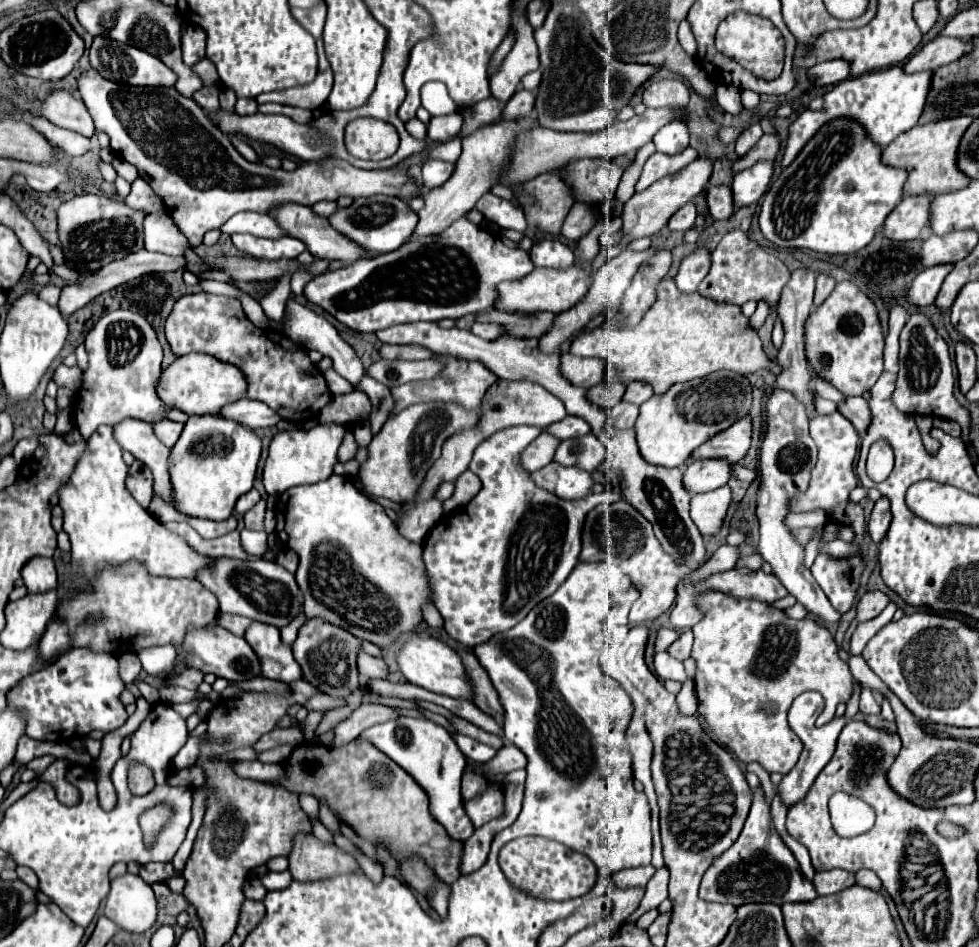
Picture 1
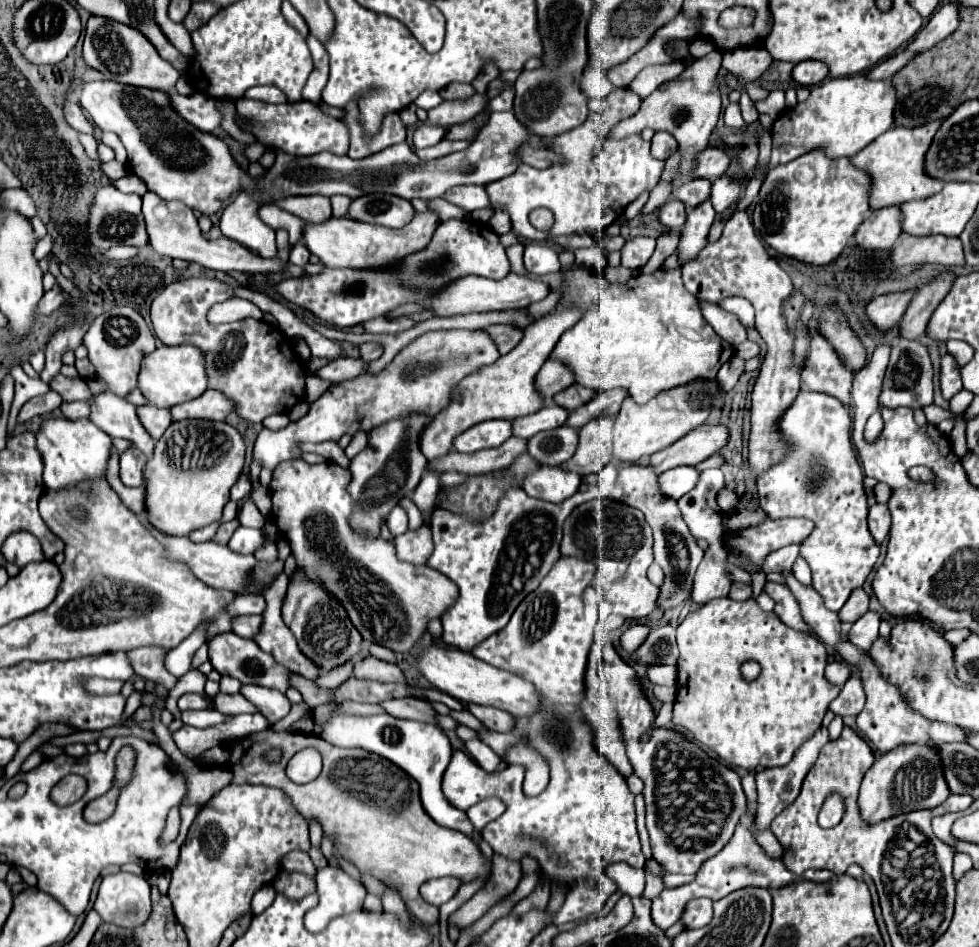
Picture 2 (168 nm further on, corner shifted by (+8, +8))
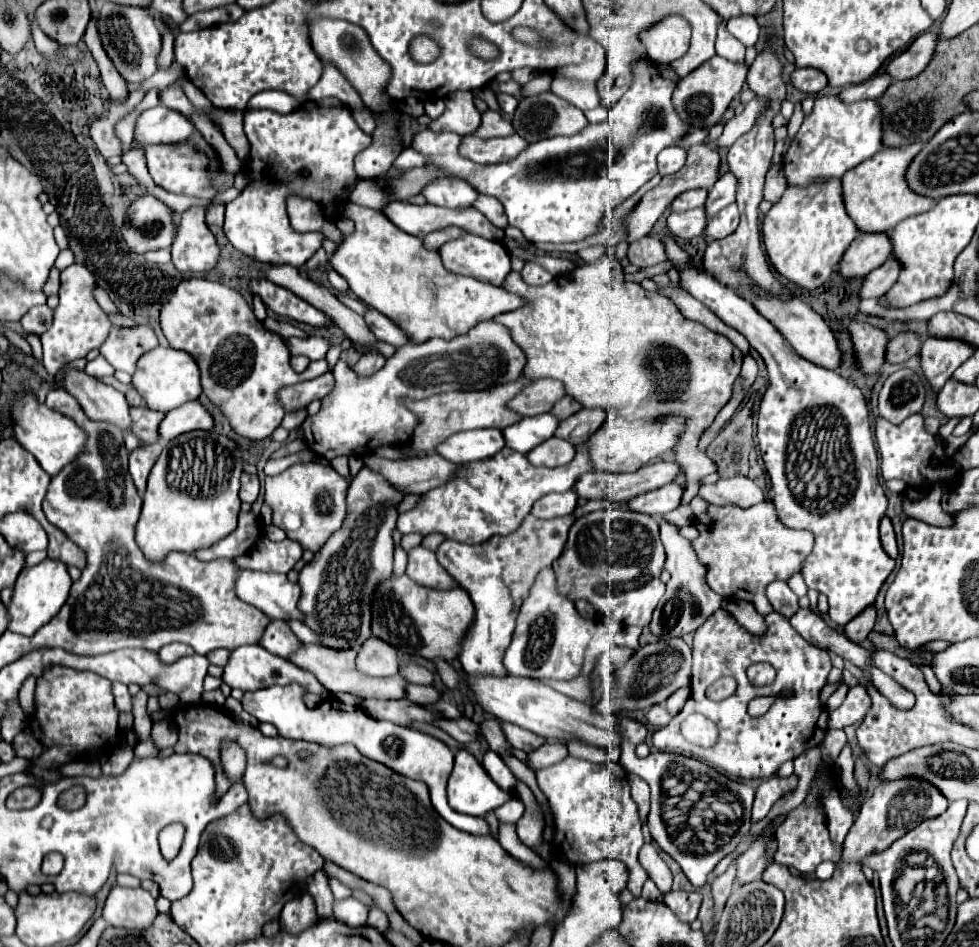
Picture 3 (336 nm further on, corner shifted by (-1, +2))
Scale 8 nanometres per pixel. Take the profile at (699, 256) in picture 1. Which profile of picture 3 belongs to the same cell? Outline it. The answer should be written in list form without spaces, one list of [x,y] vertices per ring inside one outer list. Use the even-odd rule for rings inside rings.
[[[727,171],[719,177],[715,187],[709,191],[709,197],[707,197],[707,203],[705,203],[707,217],[715,215],[723,207],[727,207],[731,201],[735,201],[735,195],[737,195],[737,179],[731,171]]]

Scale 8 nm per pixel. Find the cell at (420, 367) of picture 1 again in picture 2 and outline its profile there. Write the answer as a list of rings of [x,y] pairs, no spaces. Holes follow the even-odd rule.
[[[340,357],[338,361],[332,361],[330,365],[322,367],[316,375],[318,377],[326,377],[328,381],[348,381],[348,379],[354,379],[358,375],[362,375],[366,371],[366,363],[360,361],[360,359],[352,359],[352,357]]]

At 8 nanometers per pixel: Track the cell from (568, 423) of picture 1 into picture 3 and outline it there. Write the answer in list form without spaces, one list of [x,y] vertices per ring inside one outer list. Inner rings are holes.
[[[551,413],[523,417],[521,423],[515,423],[503,429],[503,439],[509,449],[527,455],[533,447],[553,437],[557,425],[559,425],[559,419],[555,419]]]

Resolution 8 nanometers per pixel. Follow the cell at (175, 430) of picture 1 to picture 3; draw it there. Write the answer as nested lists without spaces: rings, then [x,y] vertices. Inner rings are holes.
[[[131,407],[131,433],[137,435],[145,443],[155,443],[159,441],[157,427],[159,421],[163,419],[163,413],[153,411],[149,407]]]

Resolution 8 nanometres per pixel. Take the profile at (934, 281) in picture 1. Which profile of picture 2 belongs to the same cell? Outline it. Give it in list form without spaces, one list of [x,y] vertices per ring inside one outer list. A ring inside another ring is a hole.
[[[896,291],[896,293],[886,293],[876,299],[872,299],[866,307],[866,315],[882,329],[888,331],[896,323],[900,323],[904,311],[908,309],[910,301],[914,297],[914,291]]]

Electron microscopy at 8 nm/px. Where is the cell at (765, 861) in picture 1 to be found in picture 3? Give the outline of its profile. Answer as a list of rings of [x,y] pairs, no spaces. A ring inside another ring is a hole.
[[[671,891],[665,895],[665,903],[667,907],[671,907],[671,911],[683,919],[685,923],[693,923],[697,913],[699,913],[699,905],[701,905],[701,893],[693,891],[693,893],[687,893],[687,891]]]

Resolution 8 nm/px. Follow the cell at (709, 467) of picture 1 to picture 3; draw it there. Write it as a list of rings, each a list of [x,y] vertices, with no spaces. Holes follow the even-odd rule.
[[[667,483],[665,487],[659,487],[655,491],[635,495],[633,499],[627,501],[627,509],[637,511],[637,513],[645,513],[651,517],[663,517],[665,513],[679,507],[681,495],[683,495],[683,489],[679,485]]]

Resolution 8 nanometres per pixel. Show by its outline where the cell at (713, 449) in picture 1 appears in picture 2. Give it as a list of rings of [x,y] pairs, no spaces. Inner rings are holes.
[[[702,423],[698,425],[698,429],[692,429],[688,435],[666,447],[662,453],[654,453],[654,457],[648,459],[648,465],[652,465],[658,475],[680,465],[694,467],[706,461],[710,455],[718,453],[728,443],[728,439],[728,427]]]

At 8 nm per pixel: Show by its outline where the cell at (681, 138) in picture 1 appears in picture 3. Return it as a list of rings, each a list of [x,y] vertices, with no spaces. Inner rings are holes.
[[[667,147],[659,153],[657,163],[659,163],[659,175],[673,175],[685,165],[687,151],[683,147]]]

